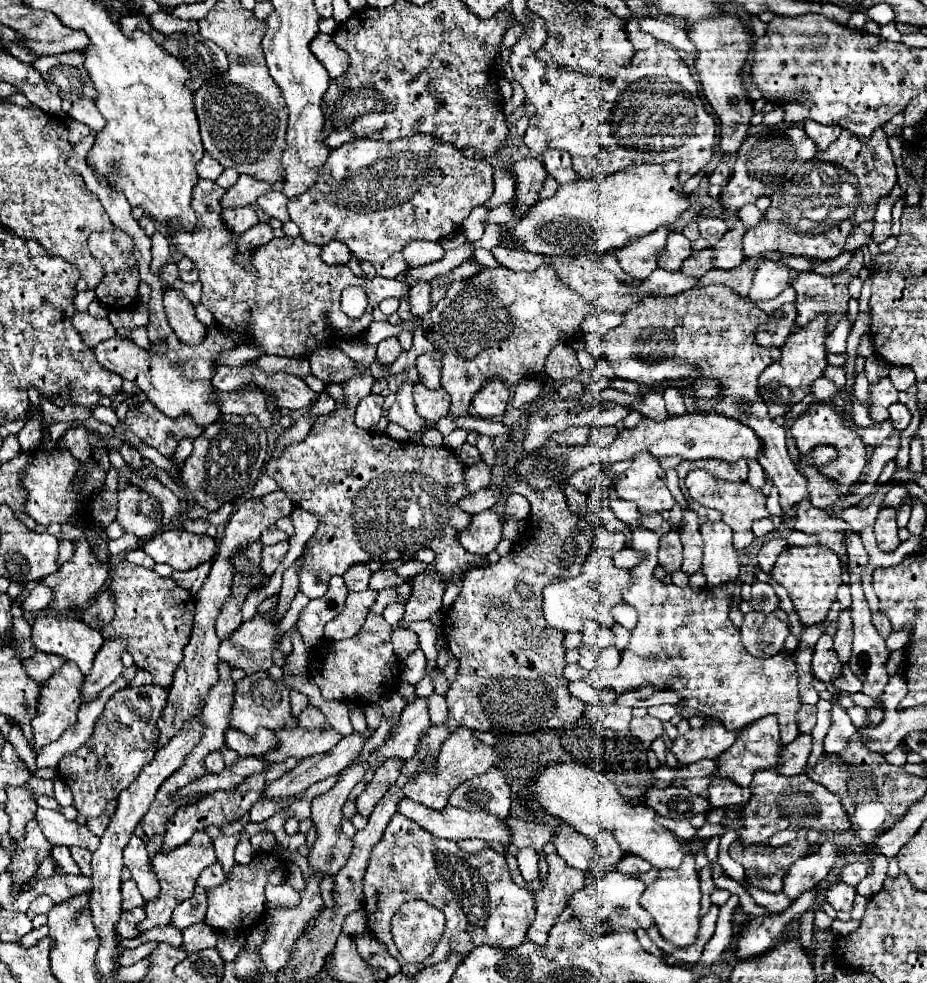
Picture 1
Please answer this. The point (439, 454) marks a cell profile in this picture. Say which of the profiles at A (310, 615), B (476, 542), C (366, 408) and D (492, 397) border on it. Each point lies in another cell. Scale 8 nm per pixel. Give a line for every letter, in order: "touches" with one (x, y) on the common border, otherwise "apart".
A: touches (327, 586)
B: touches (464, 547)
C: touches (355, 413)
D: apart

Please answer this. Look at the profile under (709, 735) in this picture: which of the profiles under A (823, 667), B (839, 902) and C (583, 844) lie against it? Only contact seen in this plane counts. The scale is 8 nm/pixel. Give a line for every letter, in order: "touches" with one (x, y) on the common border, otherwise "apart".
A: apart
B: apart
C: apart

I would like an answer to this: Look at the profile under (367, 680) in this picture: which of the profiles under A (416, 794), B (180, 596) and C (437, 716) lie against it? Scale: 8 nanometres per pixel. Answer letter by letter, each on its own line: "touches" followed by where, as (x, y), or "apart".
A: apart
B: apart
C: apart

